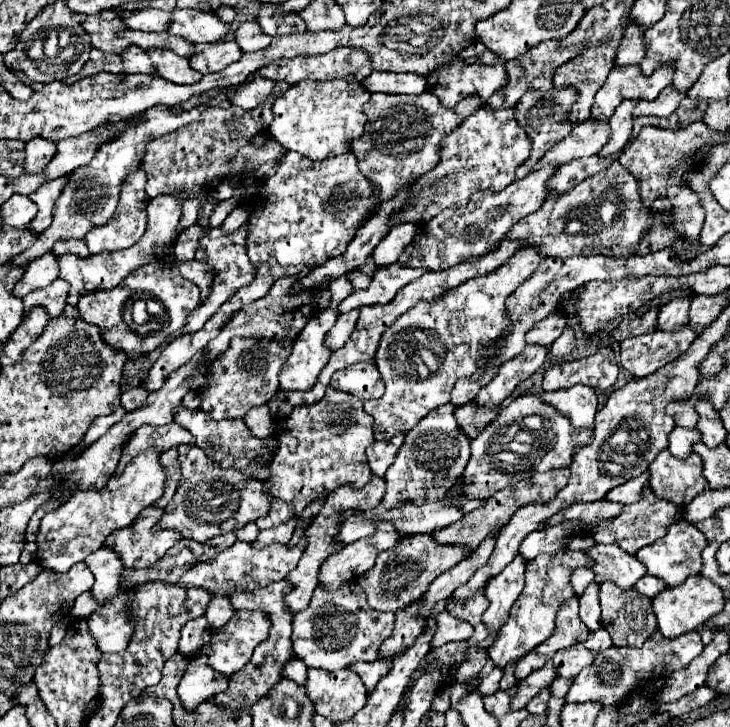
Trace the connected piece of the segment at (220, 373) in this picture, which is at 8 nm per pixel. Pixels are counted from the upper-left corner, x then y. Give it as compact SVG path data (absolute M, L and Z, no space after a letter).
M232 339L228 351L214 359L208 383L200 393L202 405L212 419L246 419L248 411L268 403L278 393L278 371L292 353L292 347L280 347L276 339Z

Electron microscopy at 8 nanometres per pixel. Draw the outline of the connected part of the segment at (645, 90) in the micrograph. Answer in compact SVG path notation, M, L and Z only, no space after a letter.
M638 65L616 67L610 71L602 89L596 93L592 105L592 119L608 121L624 99L654 101L660 95L660 91L666 85L670 85L670 81L672 81L672 67L668 65L654 71L652 77L644 77Z

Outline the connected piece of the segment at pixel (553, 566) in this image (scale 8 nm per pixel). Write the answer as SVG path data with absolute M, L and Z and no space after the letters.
M568 549L558 553L544 553L526 563L526 585L510 611L510 619L502 625L498 639L488 651L490 659L498 667L504 667L506 663L518 661L528 651L544 643L554 631L554 619L556 611L560 609L560 603L566 603L568 599L576 597L570 585L572 571L576 571L578 567L592 567L592 565L594 565L592 559L588 559L584 551L568 551Z

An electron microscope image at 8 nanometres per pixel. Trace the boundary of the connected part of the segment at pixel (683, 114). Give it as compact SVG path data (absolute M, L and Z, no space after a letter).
M686 97L684 101L680 101L680 107L678 107L670 117L638 117L638 119L634 121L632 137L636 137L638 131L640 131L644 125L648 125L648 123L654 125L654 127L660 127L660 129L672 129L672 131L684 129L684 127L688 127L690 123L702 119L706 105L708 105L706 99L690 99L690 97Z

